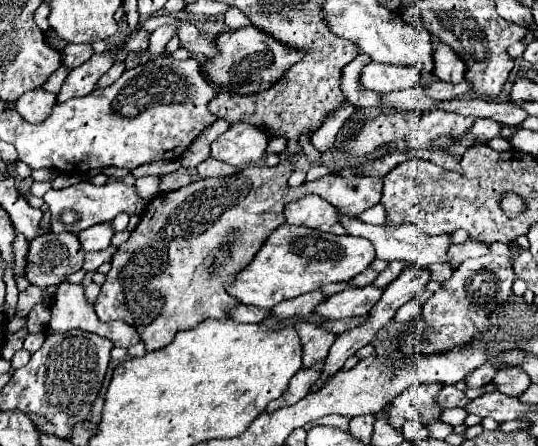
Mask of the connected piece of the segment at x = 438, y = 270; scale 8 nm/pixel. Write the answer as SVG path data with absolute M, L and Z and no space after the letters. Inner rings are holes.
M433 264L430 267L428 267L428 270L430 271L432 280L442 283L446 280L448 280L452 274L453 270L452 267L449 264Z

